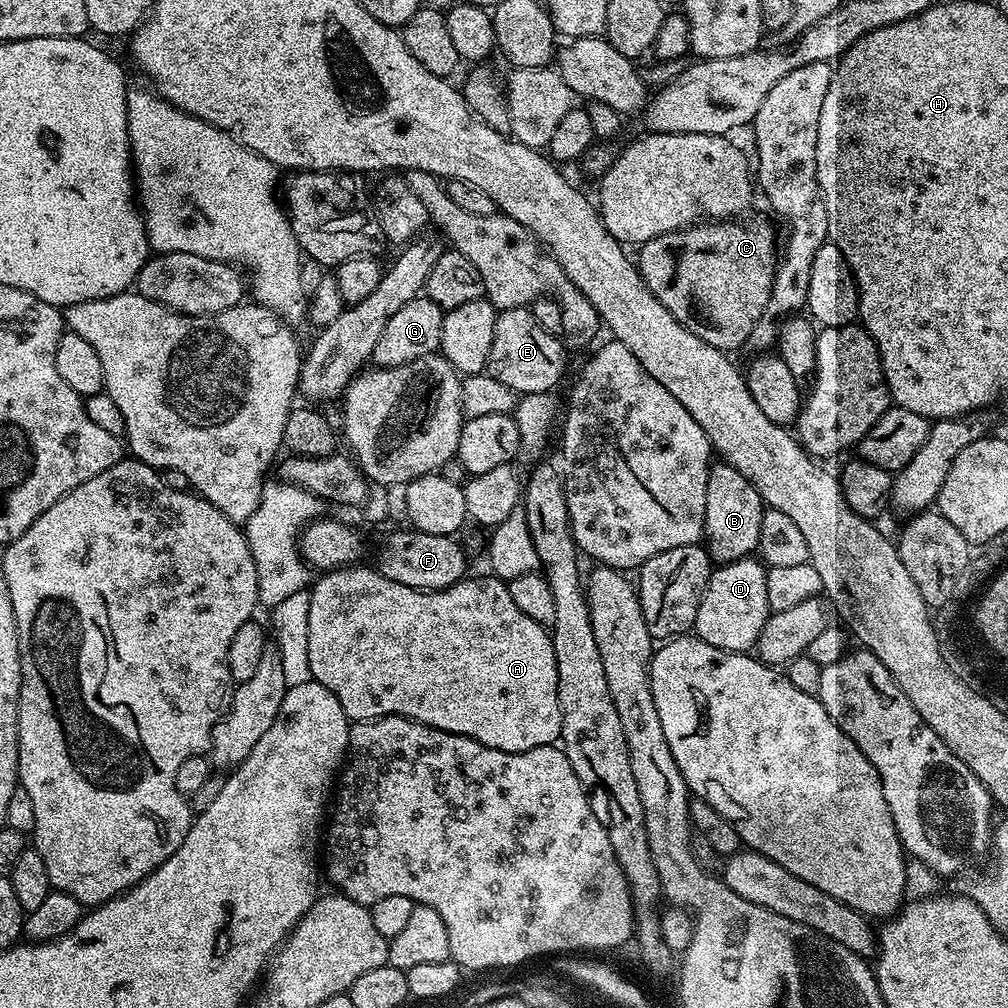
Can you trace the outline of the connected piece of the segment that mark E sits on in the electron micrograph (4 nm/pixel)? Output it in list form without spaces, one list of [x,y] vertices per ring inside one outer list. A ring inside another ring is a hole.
[[[511,308],[496,317],[487,371],[498,378],[502,386],[510,386],[510,390],[517,394],[552,392],[555,384],[564,376],[564,352],[565,341],[560,336],[542,330],[531,310]]]

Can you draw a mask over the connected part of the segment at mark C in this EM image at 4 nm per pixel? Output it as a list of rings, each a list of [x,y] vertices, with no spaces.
[[[697,222],[691,228],[677,232],[664,232],[658,238],[650,238],[639,245],[640,277],[650,286],[650,294],[690,330],[698,334],[702,342],[714,346],[720,352],[735,353],[735,348],[744,348],[750,330],[764,317],[766,306],[772,300],[772,287],[778,259],[776,236],[768,224],[740,224],[744,222]]]

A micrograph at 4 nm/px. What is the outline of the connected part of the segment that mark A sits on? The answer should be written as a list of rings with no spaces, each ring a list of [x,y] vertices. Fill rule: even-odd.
[[[345,566],[325,571],[320,581],[311,585],[310,598],[310,674],[342,706],[349,721],[377,720],[383,716],[405,716],[417,720],[431,728],[437,728],[450,734],[462,734],[466,738],[474,738],[494,750],[503,752],[525,752],[538,746],[556,744],[561,739],[562,710],[558,702],[558,662],[554,658],[554,646],[549,629],[545,625],[534,622],[527,614],[522,614],[510,598],[510,590],[505,581],[495,575],[465,578],[452,584],[449,588],[441,588],[434,592],[426,592],[423,588],[402,586],[402,582],[394,582],[386,578],[375,567]]]

